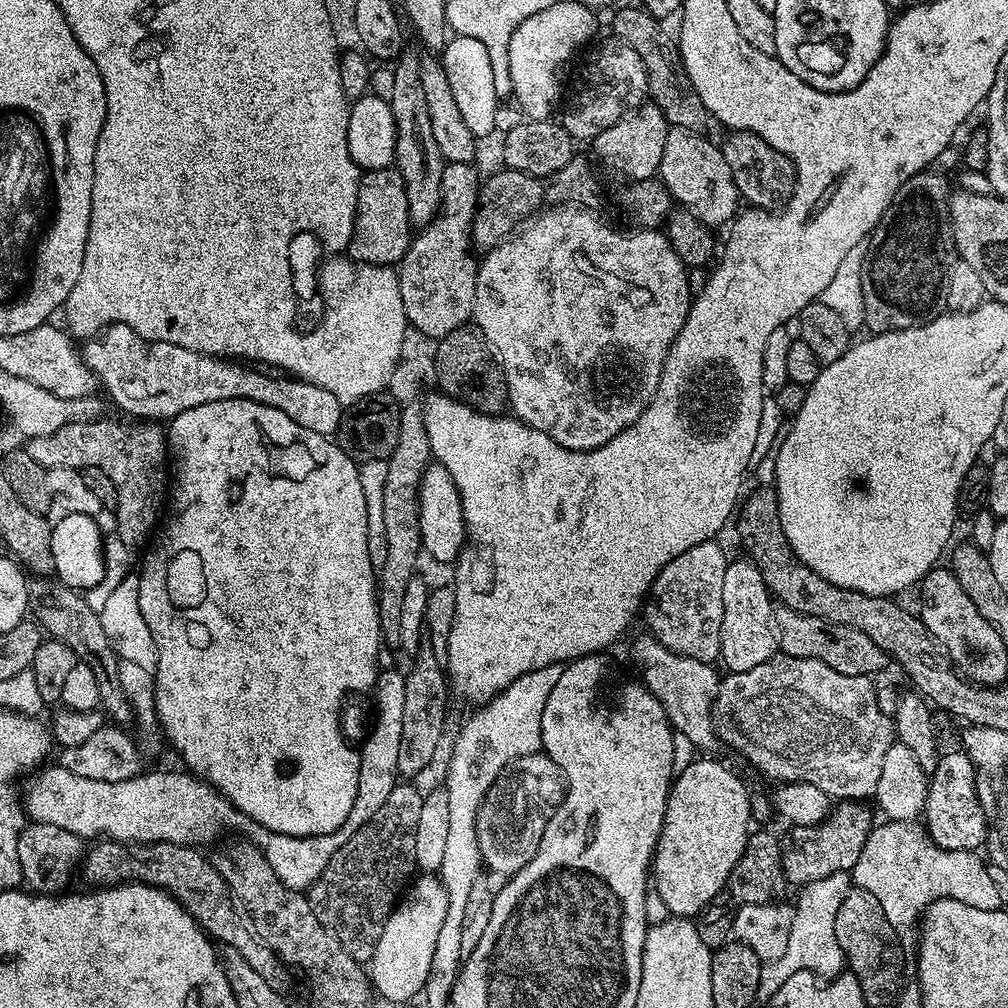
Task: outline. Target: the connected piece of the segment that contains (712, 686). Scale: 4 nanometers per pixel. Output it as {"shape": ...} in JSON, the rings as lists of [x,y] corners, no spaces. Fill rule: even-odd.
{"shape":[[[643,634],[632,644],[632,660],[644,671],[642,683],[649,692],[662,702],[662,706],[668,715],[668,723],[672,725],[677,733],[680,732],[696,748],[708,748],[713,743],[717,743],[718,737],[712,722],[712,701],[716,698],[716,690],[720,686],[721,677],[716,676],[715,667],[706,662],[698,662],[698,658],[686,658],[685,656],[675,656],[662,642],[658,642],[651,634]]]}

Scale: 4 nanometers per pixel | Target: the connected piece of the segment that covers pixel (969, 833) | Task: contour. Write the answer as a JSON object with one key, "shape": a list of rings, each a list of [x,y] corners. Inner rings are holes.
{"shape":[[[957,750],[957,752],[948,752],[945,756],[943,753],[937,759],[936,768],[930,774],[928,782],[928,797],[924,803],[922,820],[926,825],[928,837],[940,848],[971,852],[979,849],[979,844],[981,847],[987,841],[988,823],[986,822],[984,811],[978,802],[978,794],[976,793],[976,767],[972,765],[972,759],[968,757],[967,752]]]}

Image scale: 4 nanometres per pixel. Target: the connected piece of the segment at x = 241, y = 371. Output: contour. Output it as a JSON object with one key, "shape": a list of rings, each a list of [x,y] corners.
{"shape":[[[109,324],[103,332],[91,337],[83,345],[82,355],[86,366],[96,375],[99,387],[108,391],[108,396],[124,412],[132,416],[140,416],[144,422],[168,422],[173,416],[182,414],[182,410],[190,410],[194,406],[202,406],[206,402],[222,402],[223,400],[249,400],[262,406],[270,406],[274,410],[282,410],[286,418],[294,418],[298,426],[306,426],[306,430],[314,430],[314,434],[335,437],[340,428],[342,405],[330,390],[322,390],[322,386],[314,386],[309,380],[289,378],[284,374],[267,376],[256,366],[244,362],[233,362],[228,358],[207,356],[194,350],[186,350],[182,346],[174,346],[170,342],[154,342],[134,334],[130,326],[125,324]]]}

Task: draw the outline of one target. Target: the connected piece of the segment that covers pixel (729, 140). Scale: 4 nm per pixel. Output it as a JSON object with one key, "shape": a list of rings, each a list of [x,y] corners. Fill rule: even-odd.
{"shape":[[[729,131],[719,150],[730,166],[730,174],[736,183],[741,201],[761,210],[776,210],[787,204],[796,186],[796,170],[793,161],[752,132]]]}

